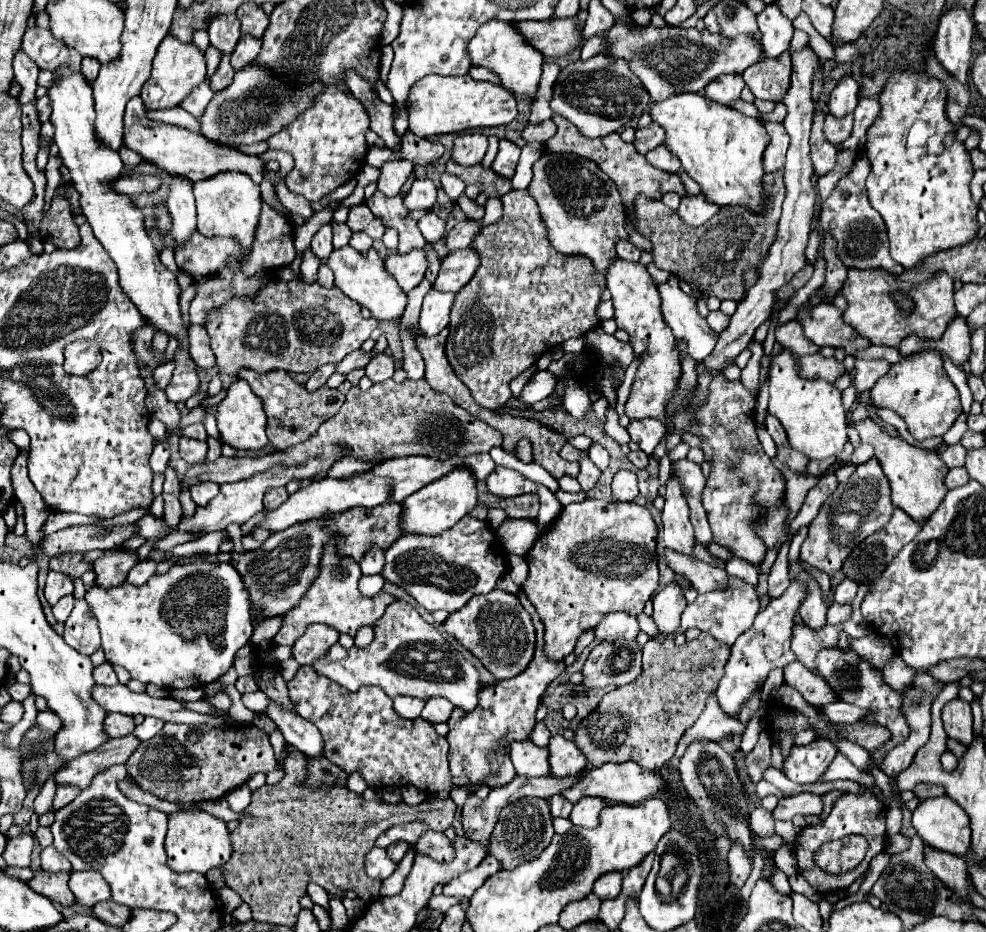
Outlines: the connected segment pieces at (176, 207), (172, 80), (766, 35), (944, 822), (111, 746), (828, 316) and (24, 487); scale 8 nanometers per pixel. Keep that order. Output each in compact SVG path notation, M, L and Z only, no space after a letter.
M184 178L170 182L168 212L172 216L172 234L178 246L184 246L190 240L190 234L196 232L196 206L192 186Z
M168 32L166 38L158 46L158 52L156 52L156 58L152 64L152 74L146 80L146 84L142 86L144 106L152 108L152 110L174 108L204 78L206 78L206 58L204 58L202 50L194 42L178 42L178 38L172 38L172 34Z
M768 4L762 14L756 16L760 28L760 40L764 46L764 54L768 58L776 58L790 48L794 26L780 12L778 4Z
M948 796L920 800L912 812L918 836L936 850L964 856L970 848L970 818Z
M134 734L108 740L98 750L78 756L78 758L74 758L74 762L66 762L66 766L62 766L54 774L54 780L58 786L72 784L78 788L86 788L86 786L90 786L90 782L96 774L108 770L114 764L124 764L130 758L130 754L136 750L138 744L140 742Z
M814 302L810 310L802 310L796 320L802 324L804 336L816 346L844 348L846 354L866 350L870 342L856 336L856 330L842 320L842 311L830 302Z
M24 452L18 454L18 458L16 458L14 466L12 466L10 478L12 478L12 484L14 484L14 496L24 506L26 538L32 544L32 550L40 552L38 550L38 542L42 542L42 538L44 538L42 526L44 526L44 522L46 522L46 518L50 514L50 508L46 506L46 502L34 490L34 484L26 476L26 458L28 456Z

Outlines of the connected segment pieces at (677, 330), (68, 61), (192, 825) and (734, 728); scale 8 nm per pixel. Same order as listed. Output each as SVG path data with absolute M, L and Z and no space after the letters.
M674 276L666 284L658 286L658 292L666 324L678 340L686 342L688 354L701 363L713 351L714 342L718 342L718 332L706 324L706 318L700 316L696 308L696 298L684 294Z
M40 26L28 28L24 34L22 50L42 68L42 70L56 70L56 66L74 66L80 72L80 60L70 46L58 42L50 30Z
M188 810L176 812L168 818L168 836L166 836L166 852L168 852L168 866L174 872L200 872L206 874L212 868L222 866L232 852L230 846L230 832L226 822L202 812L202 810Z
M710 694L710 698L706 700L706 708L704 708L704 712L700 714L698 722L696 722L690 730L686 730L686 736L682 736L682 740L680 740L678 748L676 748L676 756L670 760L670 766L674 766L674 768L678 766L680 756L682 756L684 750L688 748L688 742L694 742L696 738L698 738L698 740L702 740L702 738L720 740L720 738L726 736L726 734L737 733L742 736L744 730L745 727L742 726L738 720L734 720L734 718L722 714L722 710L720 710L720 706L718 706L718 700L714 698L714 694Z

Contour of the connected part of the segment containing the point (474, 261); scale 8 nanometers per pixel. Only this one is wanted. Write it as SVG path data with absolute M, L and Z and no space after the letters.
M472 246L450 252L440 266L440 274L436 278L434 288L440 292L458 292L462 286L468 284L468 280L474 276L474 272L480 266L480 254Z

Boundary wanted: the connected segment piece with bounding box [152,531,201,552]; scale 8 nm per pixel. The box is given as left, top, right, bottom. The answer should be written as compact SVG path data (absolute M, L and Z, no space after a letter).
M172 531L164 539L156 542L152 549L167 552L179 544L197 540L201 535L192 534L191 532Z

